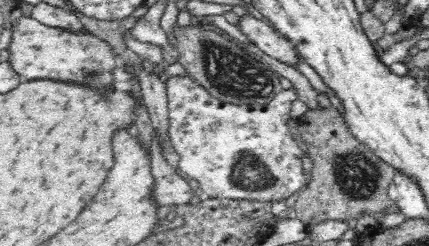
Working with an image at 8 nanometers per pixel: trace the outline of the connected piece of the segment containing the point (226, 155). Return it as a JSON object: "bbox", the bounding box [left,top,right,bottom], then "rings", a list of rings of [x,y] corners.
{"bbox":[165,76,313,204],"rings":[[[172,76],[165,79],[167,84],[167,108],[168,108],[168,138],[172,149],[178,153],[179,163],[178,167],[181,171],[189,175],[192,179],[198,182],[198,186],[202,192],[208,194],[209,198],[217,198],[222,200],[236,200],[236,201],[250,201],[253,204],[270,204],[278,203],[279,201],[286,201],[292,195],[300,193],[302,189],[308,189],[309,185],[312,185],[313,170],[311,174],[304,169],[302,165],[303,152],[294,139],[288,127],[288,121],[290,121],[290,108],[293,101],[296,101],[297,94],[294,89],[282,90],[278,95],[274,96],[272,101],[268,103],[252,103],[252,105],[236,105],[234,103],[224,103],[221,99],[214,97],[203,86],[200,86],[190,76]]]}

